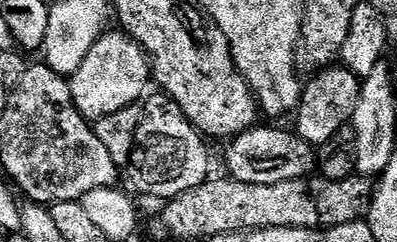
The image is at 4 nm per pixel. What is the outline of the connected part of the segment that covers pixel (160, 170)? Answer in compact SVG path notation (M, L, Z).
M165 93L157 94L151 94L141 104L142 120L140 129L136 129L136 145L132 149L128 170L131 185L140 194L165 201L175 199L188 189L196 189L196 185L211 178L212 171L210 155L206 152L207 140L197 127L190 124L174 99Z

